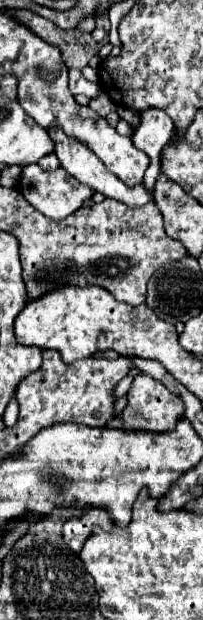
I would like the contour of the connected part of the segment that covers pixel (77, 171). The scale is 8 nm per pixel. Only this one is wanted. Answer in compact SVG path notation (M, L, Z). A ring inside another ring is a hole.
M51 126L47 132L49 132L51 140L55 142L55 154L57 154L59 162L61 162L61 168L65 168L65 170L67 170L73 178L77 178L81 184L89 186L91 190L95 190L95 192L99 192L99 194L103 194L103 196L107 196L107 198L113 198L113 200L123 202L123 204L127 204L129 208L137 208L137 206L145 206L145 204L153 202L153 194L145 188L145 184L139 184L139 186L133 186L133 188L125 186L115 174L111 174L111 172L105 168L105 164L103 164L87 146L83 146L83 144L77 142L75 138L65 136L65 132L63 132L59 126Z

